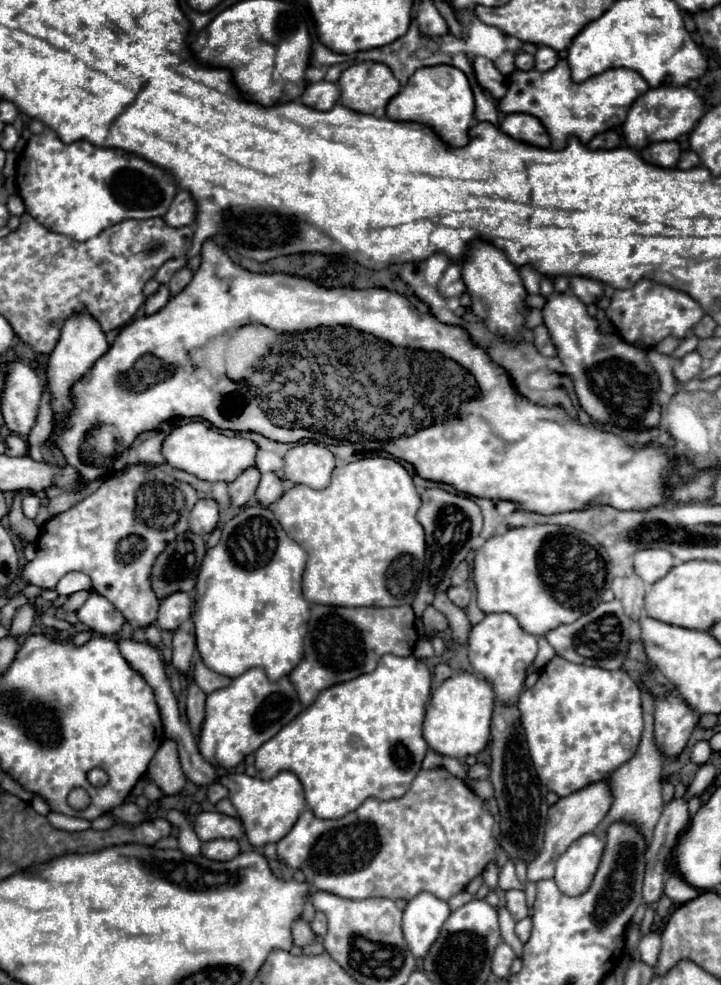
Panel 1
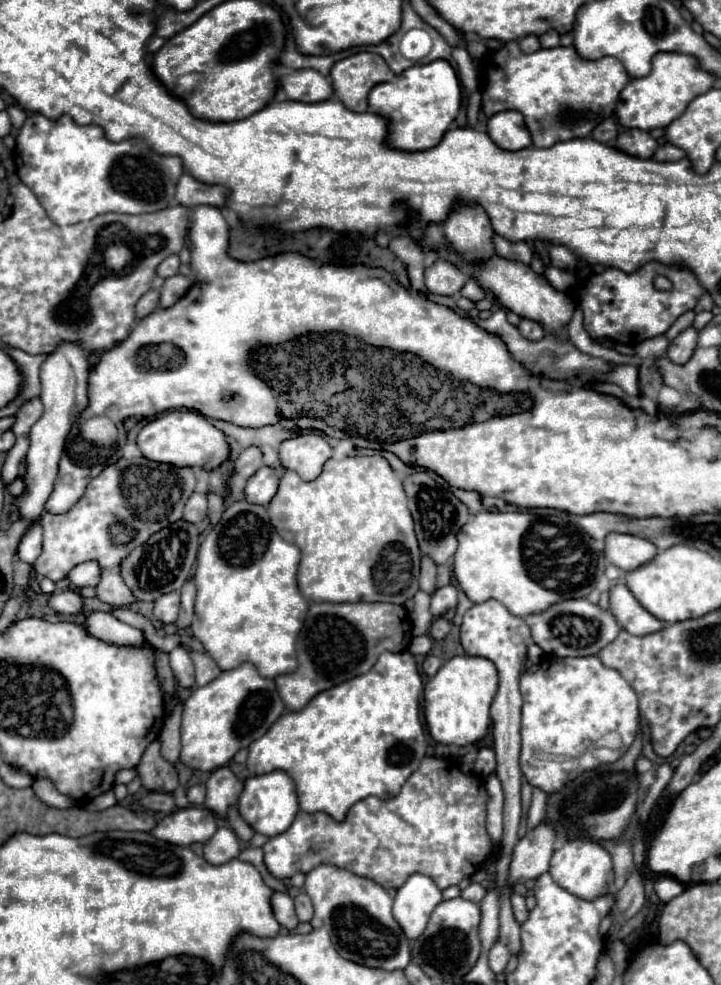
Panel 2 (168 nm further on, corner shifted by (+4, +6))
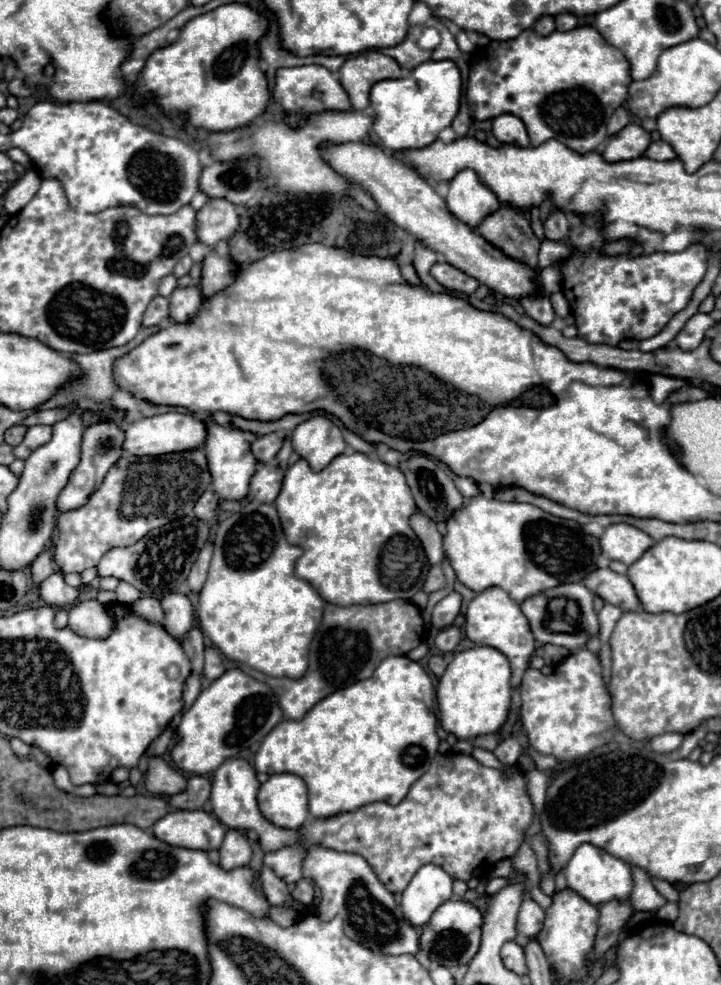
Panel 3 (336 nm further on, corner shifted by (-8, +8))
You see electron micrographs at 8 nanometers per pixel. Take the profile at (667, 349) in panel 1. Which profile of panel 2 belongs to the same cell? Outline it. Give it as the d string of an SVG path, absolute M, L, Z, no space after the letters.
M688 310L688 312L684 312L672 326L670 326L670 330L666 332L666 338L668 340L672 340L676 334L680 334L680 330L686 330L688 326L692 326L692 322L694 322L694 316L696 316L696 312L694 310Z

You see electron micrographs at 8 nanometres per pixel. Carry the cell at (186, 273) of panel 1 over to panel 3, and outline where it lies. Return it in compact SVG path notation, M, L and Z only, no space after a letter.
M198 286L176 288L170 296L170 318L176 322L186 322L196 316L202 304L202 292Z

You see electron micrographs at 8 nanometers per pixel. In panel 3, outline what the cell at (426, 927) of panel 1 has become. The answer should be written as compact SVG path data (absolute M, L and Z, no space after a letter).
M436 864L422 866L402 894L402 914L412 926L424 926L440 904L452 898L452 878Z

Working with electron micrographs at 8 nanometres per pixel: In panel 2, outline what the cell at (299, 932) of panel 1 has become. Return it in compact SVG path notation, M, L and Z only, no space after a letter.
M274 892L272 898L270 898L270 904L272 904L272 912L274 912L276 920L282 926L286 926L288 930L294 930L298 926L298 918L296 918L296 912L294 912L294 902L288 894Z

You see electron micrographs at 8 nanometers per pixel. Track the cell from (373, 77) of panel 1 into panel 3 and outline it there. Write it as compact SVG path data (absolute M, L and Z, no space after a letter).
M376 50L348 58L338 70L340 84L350 96L354 110L366 110L370 106L370 90L376 82L386 78L404 78L404 70Z

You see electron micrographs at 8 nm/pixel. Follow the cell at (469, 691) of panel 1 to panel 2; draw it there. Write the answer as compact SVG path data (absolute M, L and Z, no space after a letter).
M466 654L450 658L436 672L436 676L430 678L428 684L424 686L424 716L426 716L430 736L436 742L448 744L448 746L470 746L482 740L490 726L490 704L494 700L496 690L498 690L498 672L496 672L496 666L488 658L466 656Z

